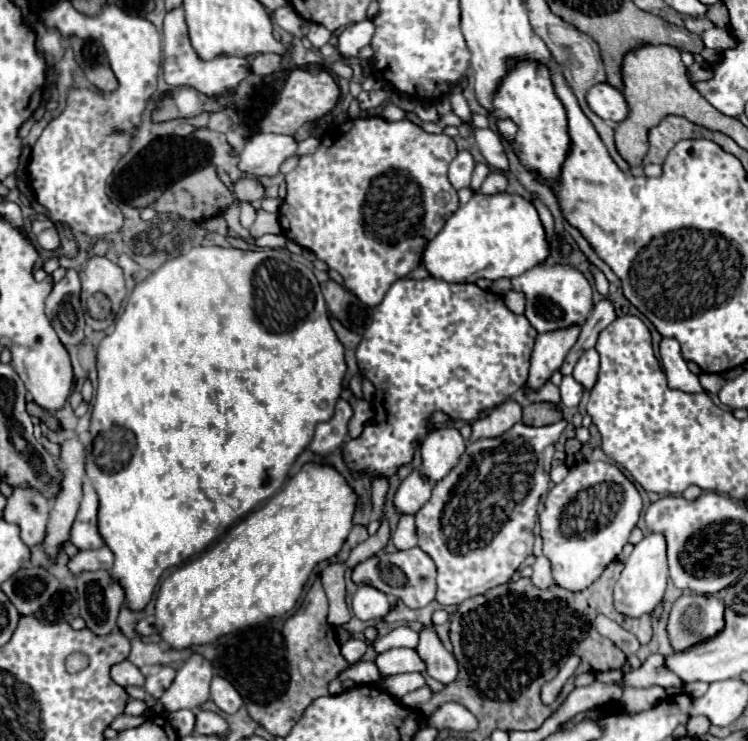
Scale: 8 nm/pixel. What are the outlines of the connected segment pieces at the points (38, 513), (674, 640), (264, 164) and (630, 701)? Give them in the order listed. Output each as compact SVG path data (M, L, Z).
M16 487L4 509L4 521L20 527L20 537L28 547L42 543L46 521L50 513L50 501L38 491Z
M682 595L672 605L666 629L672 649L688 651L724 629L724 603L714 595Z
M258 133L248 139L240 153L240 169L246 175L262 177L276 175L280 165L292 157L298 149L298 141L292 135Z
M626 687L620 699L620 705L624 711L628 711L630 715L652 709L654 705L658 705L660 701L666 699L666 691L662 687L648 687L648 689L634 689L634 687Z

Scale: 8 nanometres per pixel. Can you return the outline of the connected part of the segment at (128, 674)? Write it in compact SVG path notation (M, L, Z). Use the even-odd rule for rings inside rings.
M124 661L124 663L118 663L116 667L112 667L112 679L122 687L130 687L130 685L142 687L146 677L140 673L140 669L136 665L132 665L130 661Z

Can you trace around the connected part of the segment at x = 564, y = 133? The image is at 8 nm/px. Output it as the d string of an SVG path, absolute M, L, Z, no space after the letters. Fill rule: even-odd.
M522 59L508 67L498 89L492 95L492 119L510 119L516 123L516 137L510 141L510 149L516 153L520 163L542 183L554 185L560 179L562 165L570 153L568 117L562 101L554 93L550 69L536 59Z

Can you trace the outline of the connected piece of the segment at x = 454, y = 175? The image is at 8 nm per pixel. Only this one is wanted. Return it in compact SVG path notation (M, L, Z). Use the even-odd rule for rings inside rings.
M460 151L450 167L448 167L448 179L452 183L454 189L462 189L462 187L468 187L470 185L470 179L472 179L472 171L474 171L474 159L468 151Z

